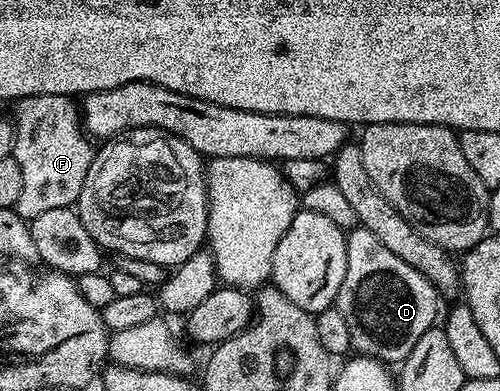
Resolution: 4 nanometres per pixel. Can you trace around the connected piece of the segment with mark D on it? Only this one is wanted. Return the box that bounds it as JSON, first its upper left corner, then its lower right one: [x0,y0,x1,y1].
[334,228,437,364]

